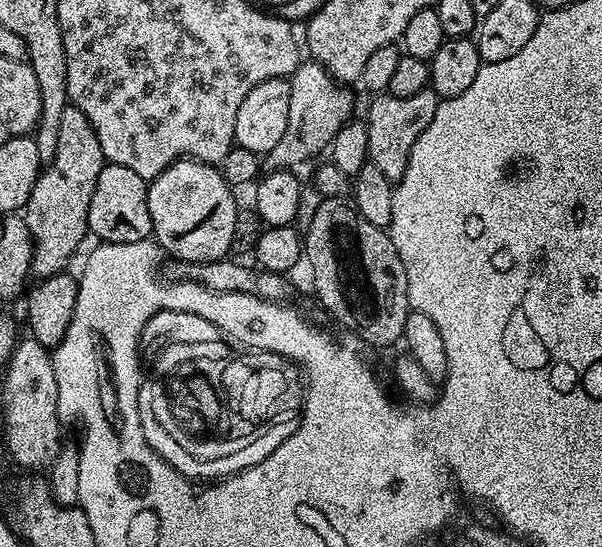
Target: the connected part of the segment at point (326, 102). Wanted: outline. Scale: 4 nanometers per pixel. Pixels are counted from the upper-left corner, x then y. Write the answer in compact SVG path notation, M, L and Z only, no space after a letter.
M306 59L299 64L298 70L289 78L290 94L288 95L288 127L284 139L272 147L261 158L260 165L266 173L277 169L298 167L301 161L310 161L318 152L325 150L333 141L340 127L351 120L354 109L354 97L343 82L335 81L333 75L323 65L313 59Z

